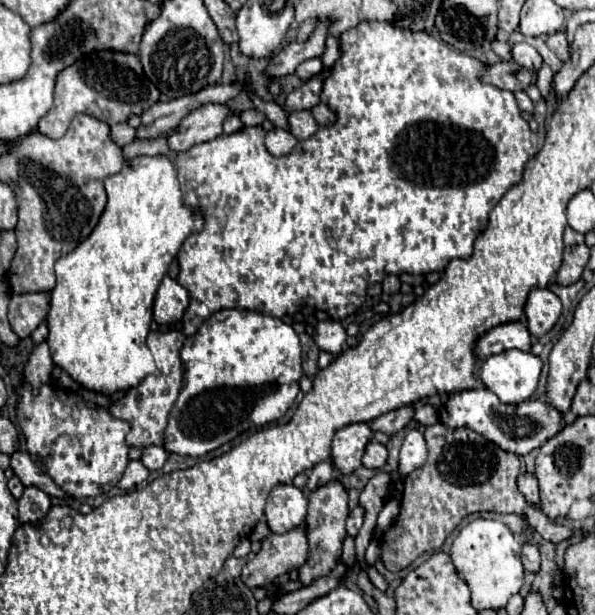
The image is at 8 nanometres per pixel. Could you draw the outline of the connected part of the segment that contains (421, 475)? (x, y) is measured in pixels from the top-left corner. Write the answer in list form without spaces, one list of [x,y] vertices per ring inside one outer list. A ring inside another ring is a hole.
[[[441,423],[425,429],[425,441],[429,457],[423,467],[415,469],[405,479],[401,497],[401,511],[389,531],[381,535],[381,561],[389,571],[401,571],[411,565],[421,553],[441,549],[447,535],[471,513],[515,513],[527,517],[531,525],[543,535],[543,539],[559,543],[573,535],[573,529],[549,521],[539,509],[531,509],[525,497],[517,489],[517,477],[521,473],[519,457],[507,453],[481,437],[471,429],[451,431]],[[463,455],[463,463],[461,463]]]

